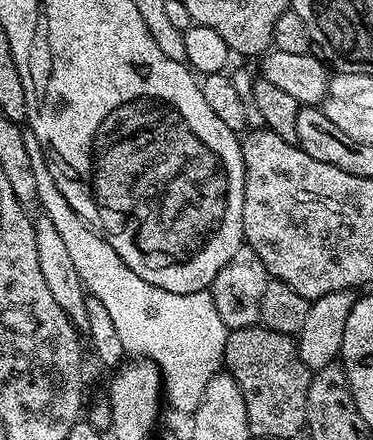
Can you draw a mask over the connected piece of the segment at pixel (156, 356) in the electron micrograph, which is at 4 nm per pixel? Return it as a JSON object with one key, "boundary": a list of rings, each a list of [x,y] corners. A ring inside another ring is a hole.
{"boundary":[[[30,129],[24,130],[23,136],[25,149],[29,149],[29,162],[33,164],[33,173],[37,180],[38,206],[49,217],[49,221],[53,221],[57,233],[65,241],[73,266],[77,268],[77,277],[81,277],[88,296],[105,305],[109,318],[113,320],[113,326],[117,328],[117,334],[121,336],[124,352],[128,356],[149,359],[158,365],[166,402],[168,399],[179,411],[195,412],[205,393],[205,385],[209,385],[214,375],[220,374],[229,330],[225,321],[221,321],[221,313],[217,313],[217,305],[213,305],[210,290],[197,293],[169,293],[165,289],[157,289],[157,285],[149,285],[149,281],[141,281],[141,277],[137,277],[137,273],[133,273],[133,269],[129,269],[129,265],[125,265],[121,257],[117,257],[113,245],[109,245],[98,231],[88,227],[85,220],[69,205],[69,201],[65,201],[65,197],[61,195],[53,181],[53,173],[49,173],[41,141],[37,141],[37,137]]]}

